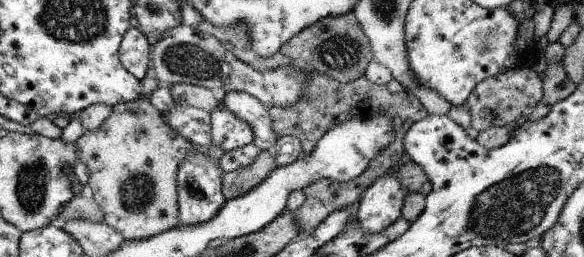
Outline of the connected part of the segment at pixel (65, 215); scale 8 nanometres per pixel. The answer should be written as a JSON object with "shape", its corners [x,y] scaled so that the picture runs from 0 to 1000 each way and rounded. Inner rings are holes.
{"shape":[[[152,724],[140,735],[135,755],[127,759],[122,782],[87,860],[87,872],[106,887],[115,860],[132,852],[154,856],[158,864],[176,864],[178,856],[178,821],[164,790]]]}

